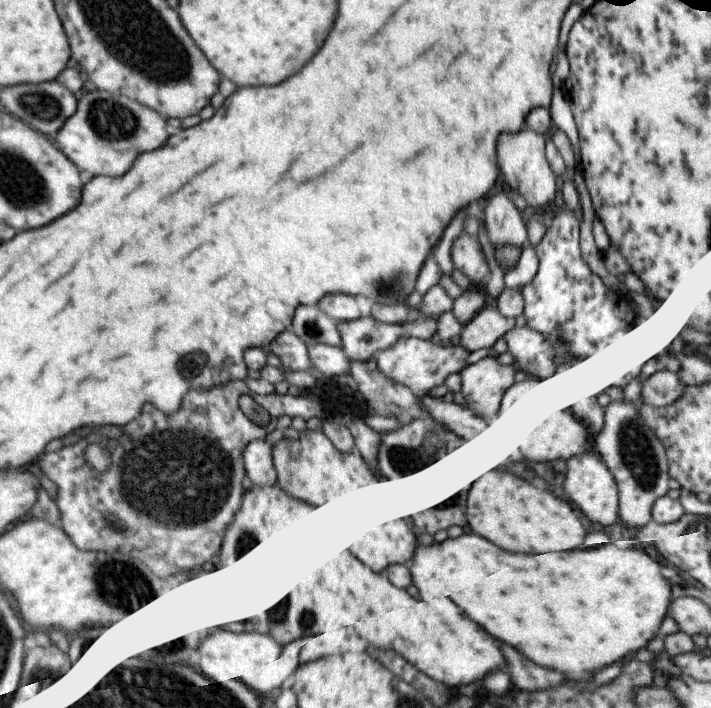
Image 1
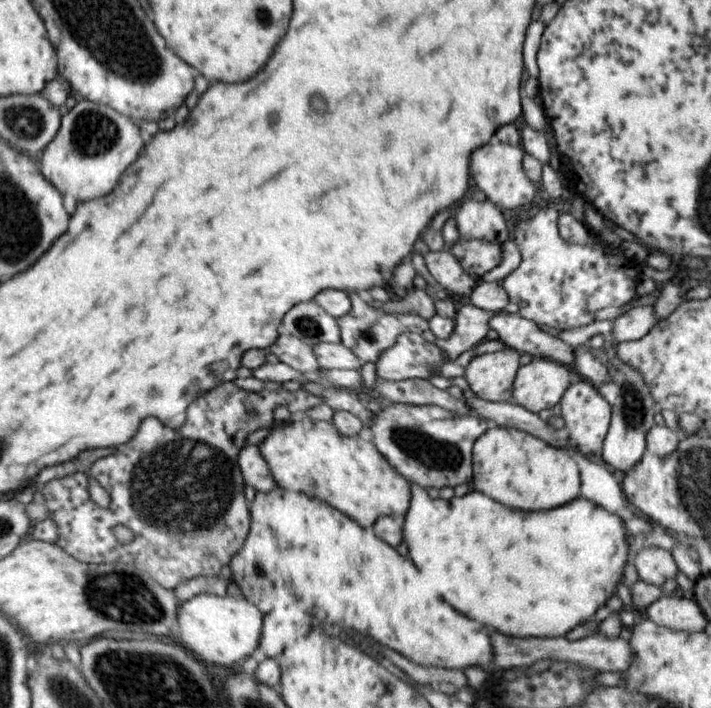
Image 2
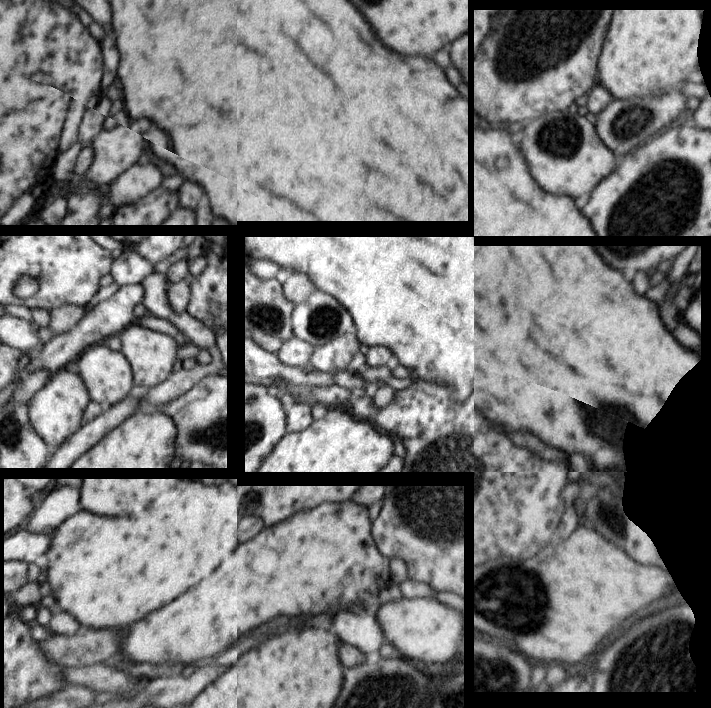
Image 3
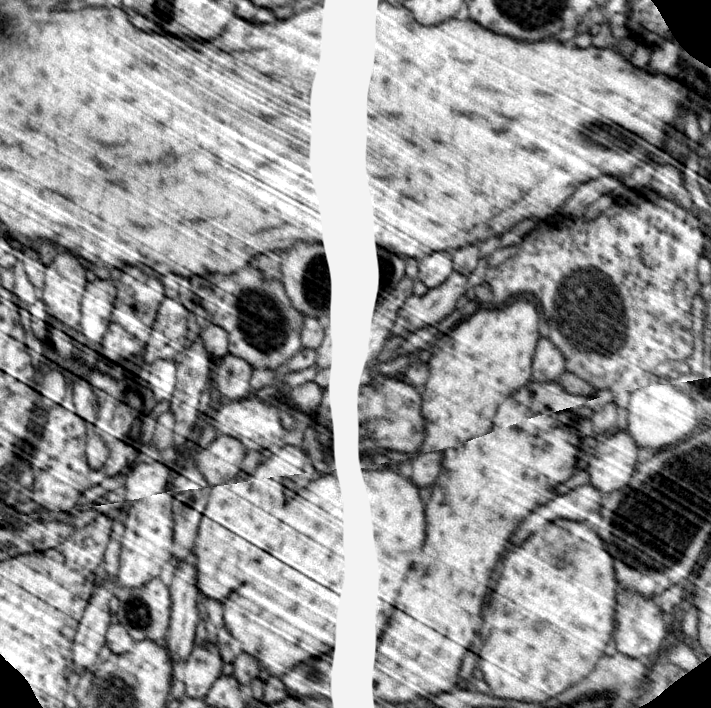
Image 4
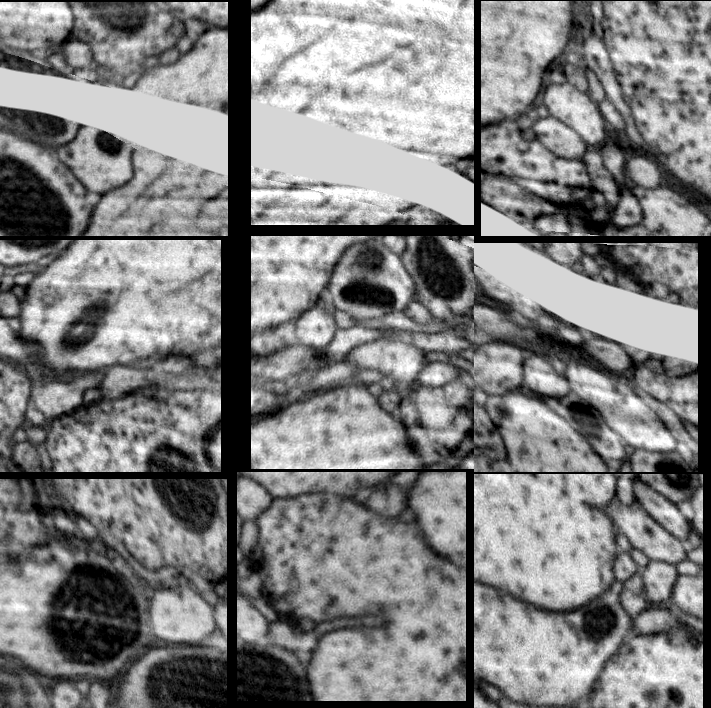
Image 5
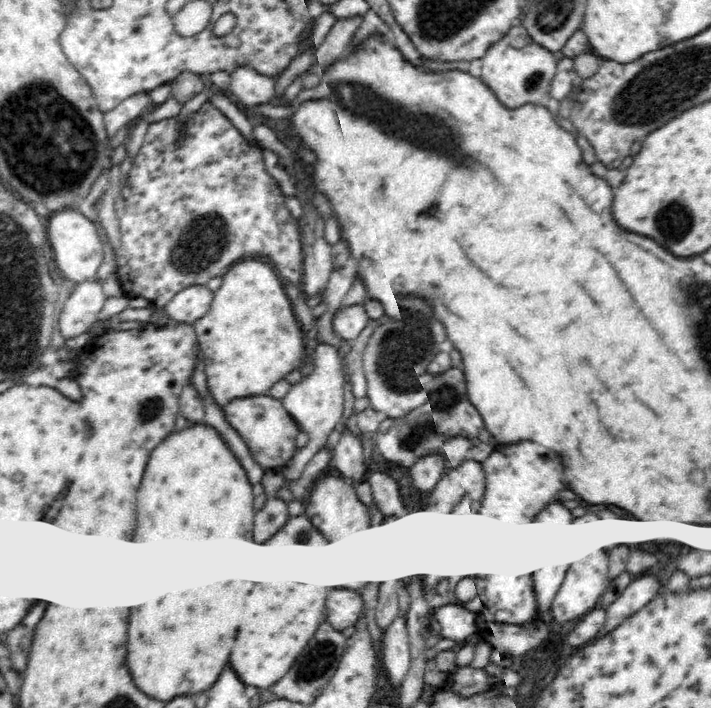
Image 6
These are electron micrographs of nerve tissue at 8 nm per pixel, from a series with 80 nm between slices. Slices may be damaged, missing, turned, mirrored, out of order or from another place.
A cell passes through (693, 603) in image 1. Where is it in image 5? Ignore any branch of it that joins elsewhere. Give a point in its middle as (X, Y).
(658, 578)

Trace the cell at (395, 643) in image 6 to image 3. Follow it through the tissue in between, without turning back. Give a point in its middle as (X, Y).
(14, 333)

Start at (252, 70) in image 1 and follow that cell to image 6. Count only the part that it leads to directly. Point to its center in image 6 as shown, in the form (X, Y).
(703, 160)

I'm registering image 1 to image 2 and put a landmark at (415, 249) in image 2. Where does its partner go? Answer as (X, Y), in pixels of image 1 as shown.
(450, 237)

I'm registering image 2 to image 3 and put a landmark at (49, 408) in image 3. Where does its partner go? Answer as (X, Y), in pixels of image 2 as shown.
(599, 405)

